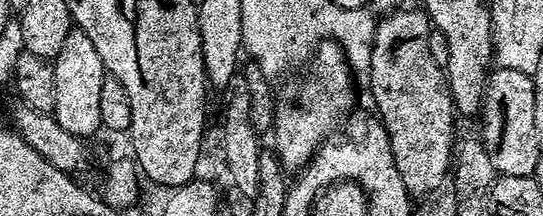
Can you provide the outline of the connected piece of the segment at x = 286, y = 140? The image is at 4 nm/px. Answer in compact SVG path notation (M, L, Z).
M334 41L318 44L309 60L310 76L306 83L298 87L298 92L291 99L279 98L274 104L274 125L272 150L282 162L287 172L298 173L310 162L318 148L331 138L338 127L338 122L350 111L354 103L354 83L352 70L346 52Z

